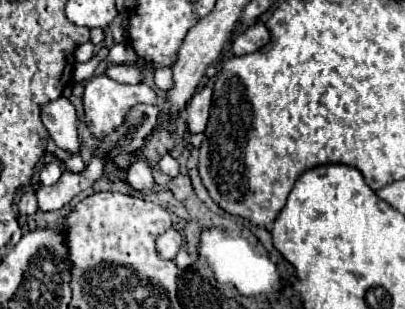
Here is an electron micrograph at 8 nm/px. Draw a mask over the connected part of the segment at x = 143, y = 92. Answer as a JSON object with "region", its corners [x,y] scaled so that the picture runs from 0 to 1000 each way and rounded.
{"region":[[[242,239],[222,265],[212,265],[212,291],[207,291],[212,408],[237,453],[257,453],[262,440],[272,440],[272,427],[291,421],[306,401],[321,350],[331,350],[331,337],[346,337],[346,330],[385,337],[385,298],[365,272],[311,278],[311,272],[296,272],[277,252],[267,252],[262,239]]]}

